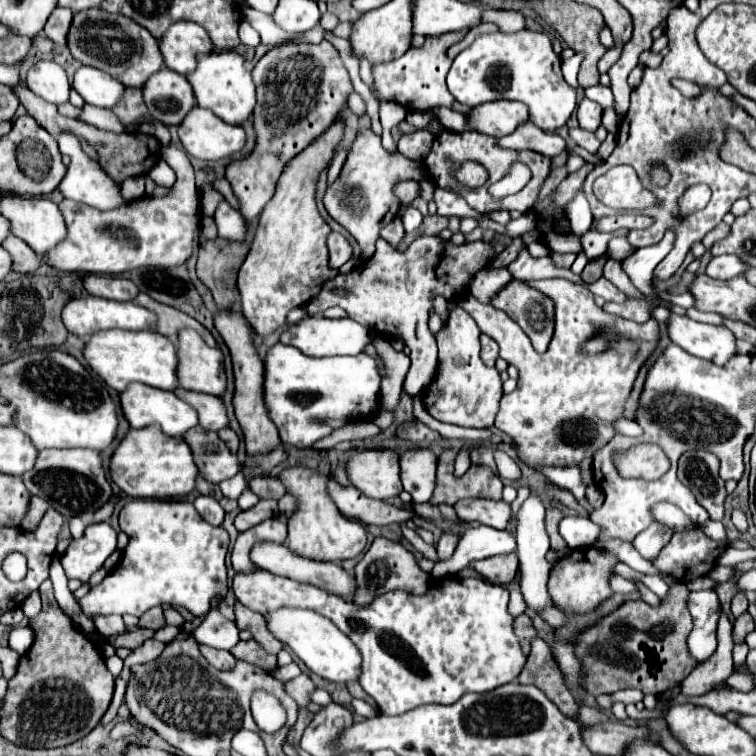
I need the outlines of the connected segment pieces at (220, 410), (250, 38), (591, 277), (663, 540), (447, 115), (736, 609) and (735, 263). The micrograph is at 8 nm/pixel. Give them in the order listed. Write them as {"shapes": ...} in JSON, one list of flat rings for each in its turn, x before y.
{"shapes":[[[174,389,176,393,180,393,180,397,184,397,184,401,188,401,192,407,196,407,196,411,200,413,200,425,208,431,220,431,230,427,228,415,226,415,226,407,224,401,216,395,206,395,206,393,188,393,186,389]],[[242,21,240,23,240,41,246,45,246,47,256,47,260,43,260,35,246,23]],[[600,255,600,257,592,259,592,261,584,267,582,279,584,279,586,283,594,283,596,279,600,279,600,277,602,277,602,267,604,267,604,263,606,263,606,255]],[[654,523,648,529,644,529,634,541,634,549,646,559,646,561,654,561,656,555,660,553,660,549,670,541,672,537,672,529,668,529,666,525]],[[436,109,434,111,442,125,448,129,448,131,466,131,466,125,468,125,468,117,464,113,458,113,454,109]],[[736,593,734,599,732,599,732,615,734,615,734,617,740,617,742,613,746,613,746,609,748,609,746,597,744,597,742,593]],[[720,255,720,257,714,257,710,261,706,273,712,279,728,281,728,279,734,279,734,277,742,275,746,269,748,269,748,265,744,265,744,261,740,261,740,257,736,257,736,255]]]}

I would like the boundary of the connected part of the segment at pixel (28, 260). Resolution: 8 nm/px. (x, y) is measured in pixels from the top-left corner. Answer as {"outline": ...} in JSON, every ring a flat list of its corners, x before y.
{"outline":[[8,237,8,241,4,241,2,245,14,259,14,271,16,273,34,273,40,267,40,257,18,237]]}

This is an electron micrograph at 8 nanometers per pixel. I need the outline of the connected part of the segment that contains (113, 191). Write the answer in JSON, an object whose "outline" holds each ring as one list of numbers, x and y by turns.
{"outline":[[62,133,58,137,58,145,60,145,60,151,70,155,70,159,72,159,64,179,58,185,58,191,62,193,64,199,72,199,76,203,84,203,84,205,98,207,98,209,110,209,110,207,116,207,116,205,124,203,124,199,120,197,120,187,112,185,112,181,108,181,108,175,100,169,100,165,96,165,96,161,92,161,90,157,84,155,84,151,80,147,80,141,74,135]]}

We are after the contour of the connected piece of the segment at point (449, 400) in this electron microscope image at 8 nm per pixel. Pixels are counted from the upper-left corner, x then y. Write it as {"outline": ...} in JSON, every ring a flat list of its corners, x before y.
{"outline":[[456,305,448,317,448,329,436,333,440,367,436,379,422,391,428,413,446,423,464,427,492,427,502,397,502,379,496,367,486,367,480,357,481,331,468,311]]}

